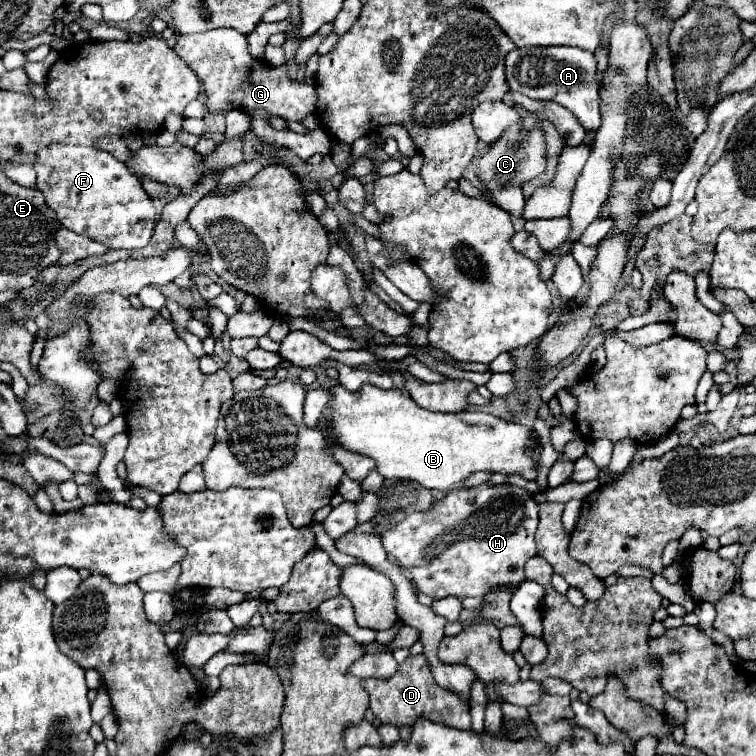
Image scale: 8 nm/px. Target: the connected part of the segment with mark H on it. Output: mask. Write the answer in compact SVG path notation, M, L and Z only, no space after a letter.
M480 484L474 488L454 488L442 500L434 502L428 512L410 514L398 526L382 534L386 552L396 552L396 560L404 568L414 568L414 582L420 592L432 596L434 600L456 596L482 596L494 584L518 586L524 582L524 564L528 558L536 556L534 532L538 526L538 502L524 488L512 484Z

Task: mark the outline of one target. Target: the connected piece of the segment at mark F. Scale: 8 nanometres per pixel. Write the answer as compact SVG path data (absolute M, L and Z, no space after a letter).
M48 146L34 162L36 188L56 212L58 222L108 248L144 248L156 226L156 210L142 182L112 154L94 146Z

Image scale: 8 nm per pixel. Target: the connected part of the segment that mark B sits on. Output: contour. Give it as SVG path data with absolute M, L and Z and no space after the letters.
M334 384L326 388L332 394L328 408L324 410L318 430L332 438L332 442L348 452L364 454L376 462L376 470L384 478L398 478L398 480L416 480L426 488L432 490L450 490L460 480L466 480L470 474L478 470L490 472L508 472L508 474L522 474L526 480L536 480L536 462L532 462L524 452L532 444L532 430L514 422L506 422L496 418L488 412L428 412L426 408L418 406L408 392L398 388L382 390L372 384L360 386L358 392L348 392L344 386Z

